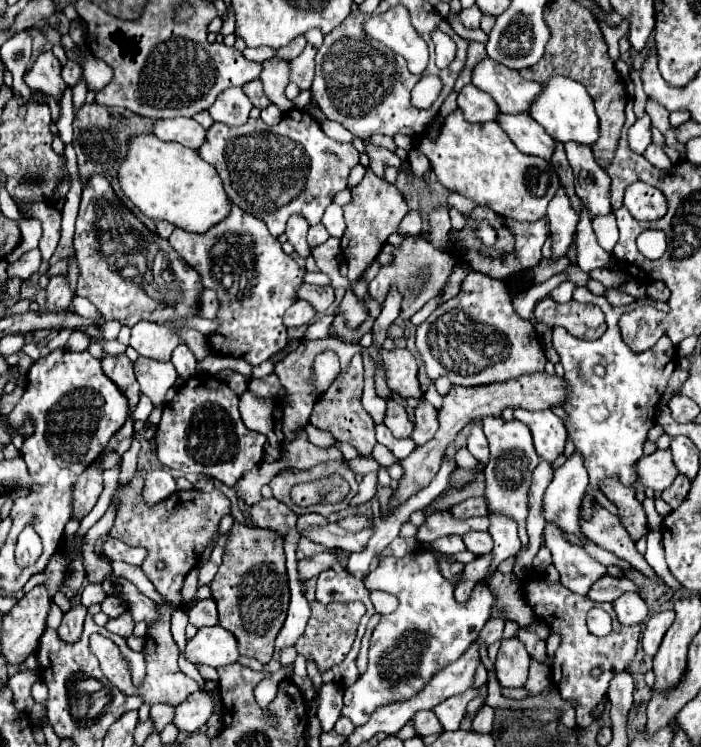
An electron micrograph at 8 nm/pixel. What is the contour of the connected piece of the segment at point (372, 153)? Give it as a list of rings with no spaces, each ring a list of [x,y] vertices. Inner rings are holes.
[[[368,144],[368,146],[366,146],[366,154],[368,154],[368,158],[370,158],[370,170],[372,170],[376,176],[380,176],[380,178],[382,178],[386,166],[400,168],[400,164],[402,164],[402,160],[400,160],[392,150],[382,148],[382,146],[372,146],[372,144]]]

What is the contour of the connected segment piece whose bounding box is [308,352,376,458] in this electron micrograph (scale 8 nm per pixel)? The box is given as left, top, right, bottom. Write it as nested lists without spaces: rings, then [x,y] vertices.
[[[358,352],[352,358],[348,372],[342,376],[342,380],[336,380],[326,390],[326,394],[322,394],[322,398],[316,400],[308,422],[320,430],[328,430],[336,440],[348,442],[350,446],[354,446],[358,450],[360,458],[366,458],[366,456],[370,456],[372,448],[376,446],[376,430],[374,430],[372,416],[360,404],[362,386],[364,386],[364,368],[362,368],[362,354]]]

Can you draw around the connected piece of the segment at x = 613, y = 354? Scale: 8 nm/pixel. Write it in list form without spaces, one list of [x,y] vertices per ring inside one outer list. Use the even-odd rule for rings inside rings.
[[[578,286],[572,298],[576,302],[588,302],[600,306],[600,310],[606,316],[608,330],[598,340],[586,342],[568,336],[568,330],[564,328],[554,328],[554,348],[564,366],[566,372],[564,380],[568,384],[568,400],[564,404],[564,410],[568,412],[570,420],[566,428],[576,444],[576,450],[580,450],[584,456],[584,464],[590,474],[590,484],[594,490],[600,490],[602,480],[610,476],[616,476],[624,486],[630,486],[636,482],[634,464],[642,456],[646,432],[654,426],[656,404],[660,402],[668,386],[668,380],[678,364],[678,356],[676,346],[670,344],[670,338],[666,334],[660,336],[660,340],[650,350],[634,352],[622,340],[618,320],[622,314],[638,308],[642,302],[652,304],[662,312],[670,312],[670,308],[668,304],[652,302],[650,298],[638,300],[630,306],[610,306],[604,296],[592,294],[586,286]],[[594,364],[606,366],[604,378],[596,378],[596,374],[592,372]]]

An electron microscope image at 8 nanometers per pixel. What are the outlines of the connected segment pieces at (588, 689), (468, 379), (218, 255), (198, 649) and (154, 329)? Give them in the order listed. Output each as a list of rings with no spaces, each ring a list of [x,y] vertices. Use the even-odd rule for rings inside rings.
[[[530,578],[530,582],[524,582],[524,592],[528,606],[534,610],[536,618],[546,622],[550,630],[558,632],[562,636],[562,644],[558,646],[554,654],[554,664],[552,664],[552,684],[558,688],[564,700],[576,704],[576,722],[578,726],[590,726],[594,720],[594,710],[602,702],[608,690],[608,682],[622,670],[630,666],[630,662],[636,656],[636,646],[638,646],[638,636],[640,636],[640,626],[636,628],[624,628],[616,616],[612,614],[610,604],[596,604],[588,600],[586,596],[578,596],[564,588],[562,584],[552,584],[548,586],[540,578]],[[540,582],[540,584],[536,584]],[[586,608],[602,608],[610,612],[612,616],[612,632],[606,636],[594,636],[586,628]],[[594,666],[602,666],[600,678],[592,678],[590,670]]]
[[[470,272],[462,282],[460,294],[438,306],[418,328],[416,328],[416,350],[422,356],[426,374],[434,380],[438,376],[446,376],[456,386],[480,386],[492,382],[504,382],[510,378],[518,378],[528,372],[544,370],[544,350],[534,326],[528,320],[518,318],[512,308],[512,294],[504,286],[502,280],[494,280],[486,274]]]
[[[232,204],[230,214],[208,232],[192,234],[174,228],[168,242],[198,270],[202,284],[218,292],[222,308],[216,318],[220,320],[220,328],[210,336],[212,350],[222,356],[244,358],[252,366],[258,366],[288,344],[282,318],[296,300],[296,288],[302,284],[304,270],[284,254],[280,242],[270,236],[264,222]]]
[[[220,624],[198,628],[196,636],[188,640],[184,656],[192,664],[208,664],[212,668],[232,664],[240,658],[238,640]]]
[[[138,322],[132,326],[130,346],[140,354],[152,360],[168,362],[172,350],[180,344],[178,336],[160,324],[154,322]]]

